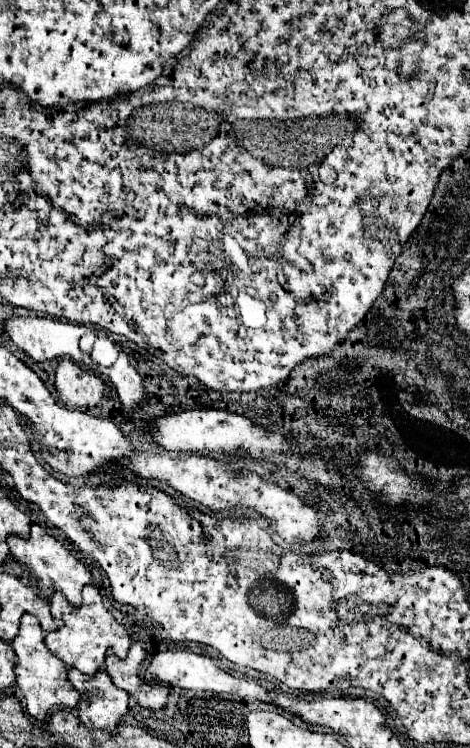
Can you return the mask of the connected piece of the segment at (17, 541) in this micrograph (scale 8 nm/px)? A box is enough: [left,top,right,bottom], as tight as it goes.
[8,524,92,606]

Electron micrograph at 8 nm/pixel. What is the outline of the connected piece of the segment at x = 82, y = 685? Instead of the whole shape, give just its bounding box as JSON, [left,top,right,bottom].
[68,668,128,732]

